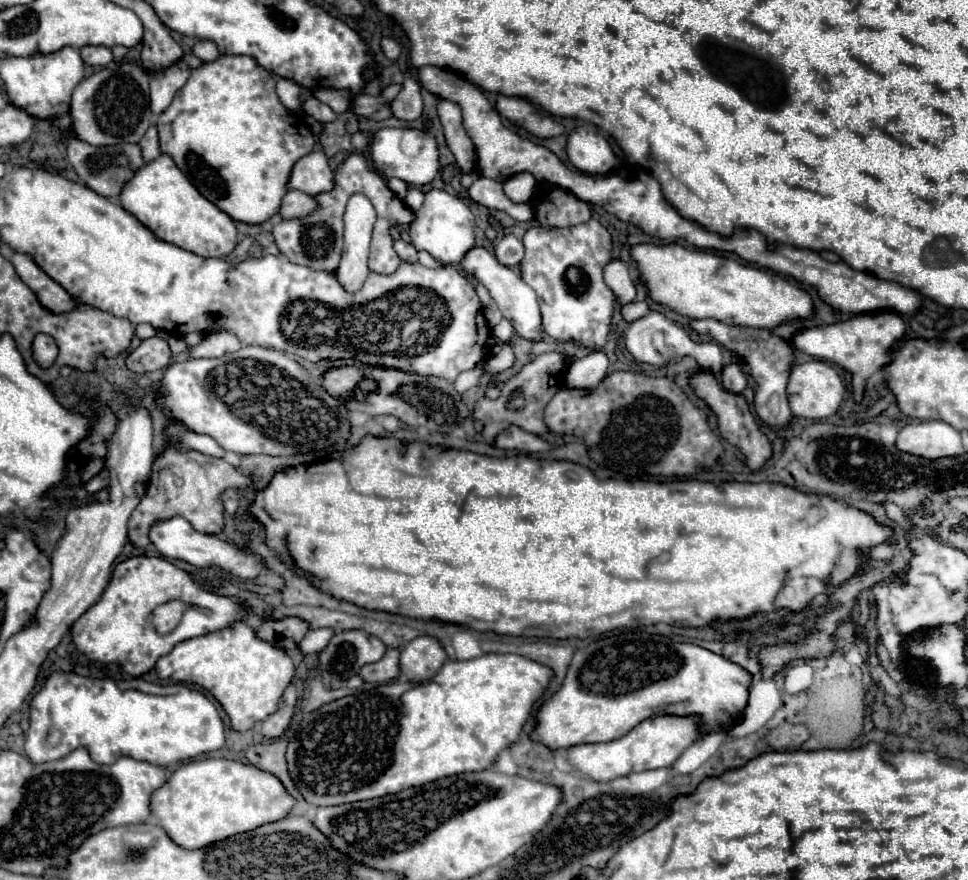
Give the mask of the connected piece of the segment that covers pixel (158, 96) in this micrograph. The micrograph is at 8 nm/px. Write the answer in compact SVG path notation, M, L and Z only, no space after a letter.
M178 60L168 68L168 72L160 72L160 76L150 76L150 108L152 112L164 112L172 102L174 94L186 84L190 76L190 66L184 60Z

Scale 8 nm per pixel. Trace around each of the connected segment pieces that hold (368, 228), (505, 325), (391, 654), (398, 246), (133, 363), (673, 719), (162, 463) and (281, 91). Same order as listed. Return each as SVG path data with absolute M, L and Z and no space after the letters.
M354 194L344 214L344 252L336 270L340 284L350 292L356 292L368 276L368 248L374 222L376 212L370 200Z
M500 320L500 324L496 326L496 338L500 338L502 342L510 342L512 340L512 334L514 334L514 328L510 324L510 320Z
M388 648L382 660L378 660L378 662L374 662L374 664L366 664L364 668L360 668L358 676L360 676L364 682L374 682L374 684L392 682L392 680L398 678L398 674L400 674L398 658L400 658L400 650Z
M396 238L396 240L394 240L394 250L396 250L396 254L398 254L402 260L406 260L406 262L416 262L416 260L418 260L416 248L414 248L410 242L404 242L402 238Z
M154 336L148 340L142 340L142 344L132 350L126 358L126 366L132 372L152 372L166 368L170 364L170 346L164 338Z
M656 716L650 720L640 722L632 732L626 736L604 742L604 744L578 744L566 750L570 764L580 770L582 774L588 774L596 782L610 782L620 776L628 776L630 772L644 772L654 768L670 768L674 760L700 736L700 720L696 716Z
M166 446L162 456L158 456L158 466L154 466L152 482L162 480L162 488L148 488L146 496L140 500L140 508L132 512L128 522L128 538L136 548L146 548L150 544L148 532L156 522L182 516L186 518L196 532L204 534L220 534L224 528L224 504L220 496L232 488L244 492L252 486L252 476L240 472L236 466L228 464L224 458L206 456L200 452L180 452L172 446Z
M278 78L278 82L276 82L276 94L278 94L280 102L282 102L290 112L298 112L300 102L298 102L298 84L296 84L296 82Z

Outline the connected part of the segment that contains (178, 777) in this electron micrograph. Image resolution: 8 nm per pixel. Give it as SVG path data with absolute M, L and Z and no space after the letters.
M204 758L180 766L170 780L152 794L152 816L178 846L192 850L282 820L294 804L296 800L274 774L252 764Z

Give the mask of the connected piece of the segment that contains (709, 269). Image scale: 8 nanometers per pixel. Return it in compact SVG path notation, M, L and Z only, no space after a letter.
M638 244L630 250L650 298L688 318L714 318L730 326L776 328L782 322L806 320L814 316L810 294L786 278L740 264L726 256L704 250L688 250L680 244Z

